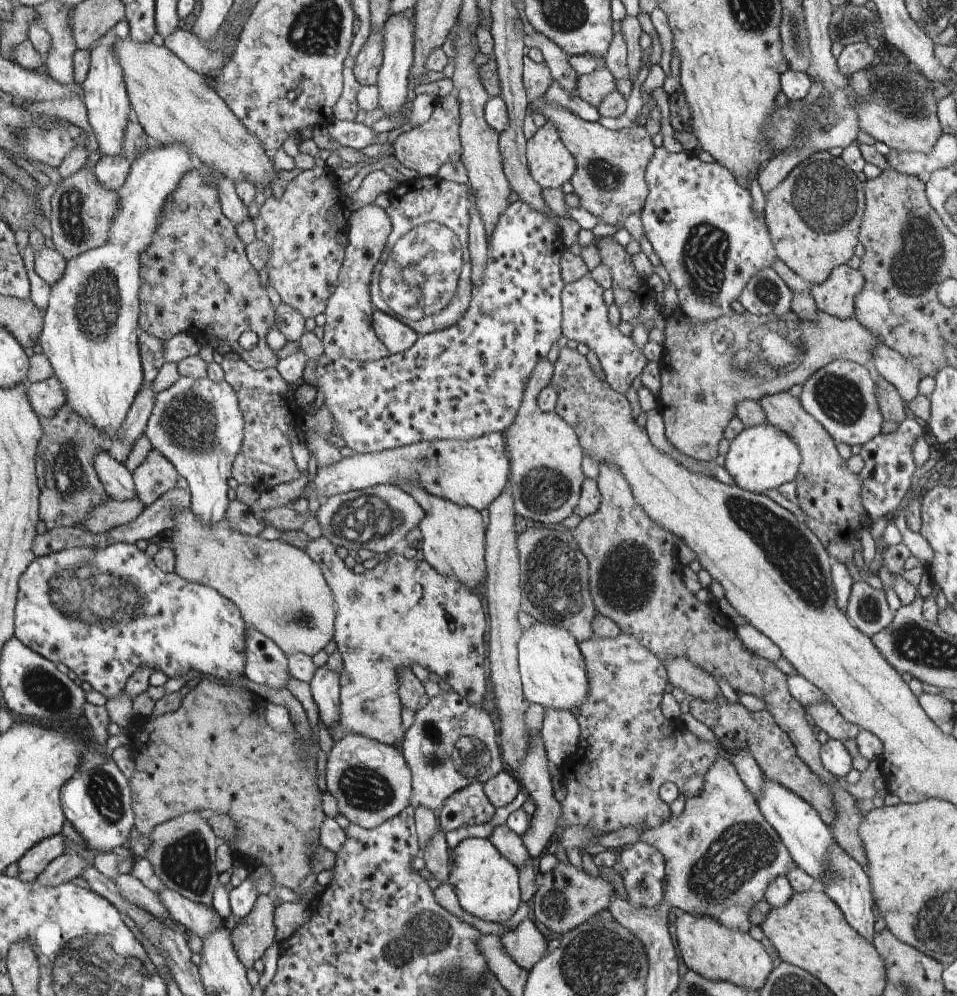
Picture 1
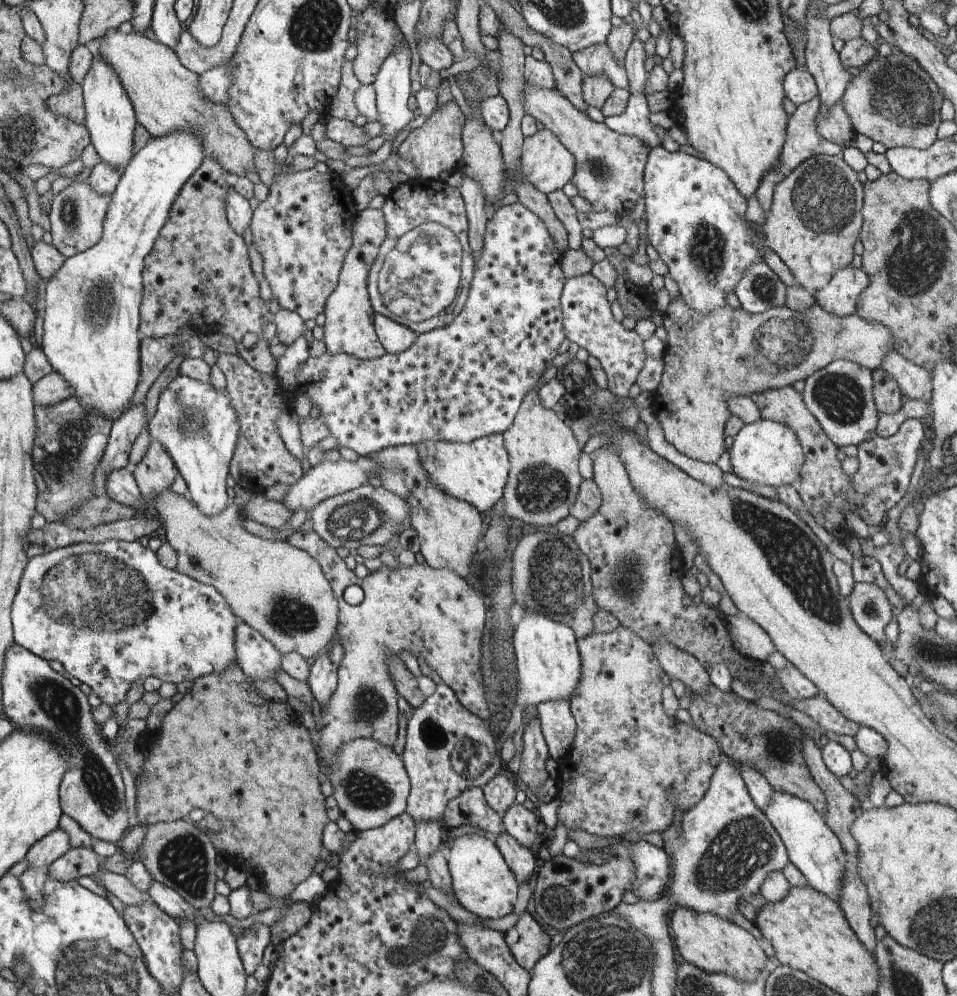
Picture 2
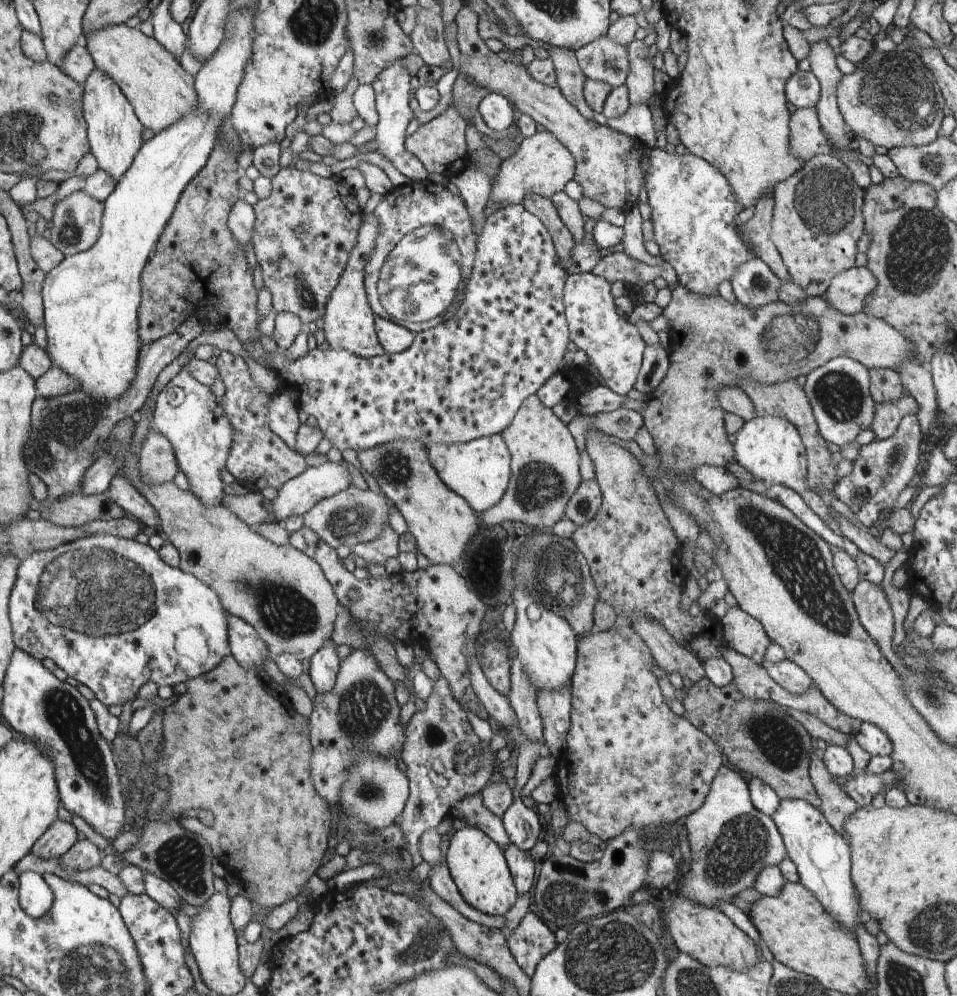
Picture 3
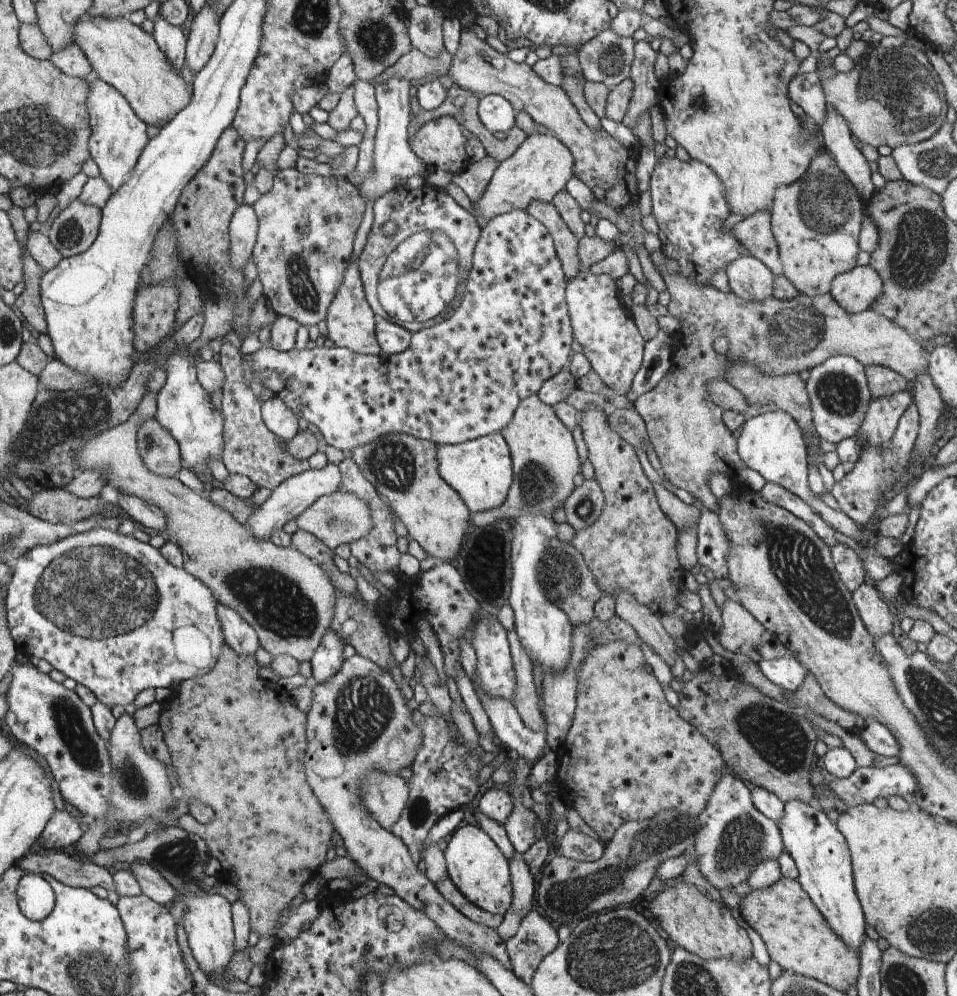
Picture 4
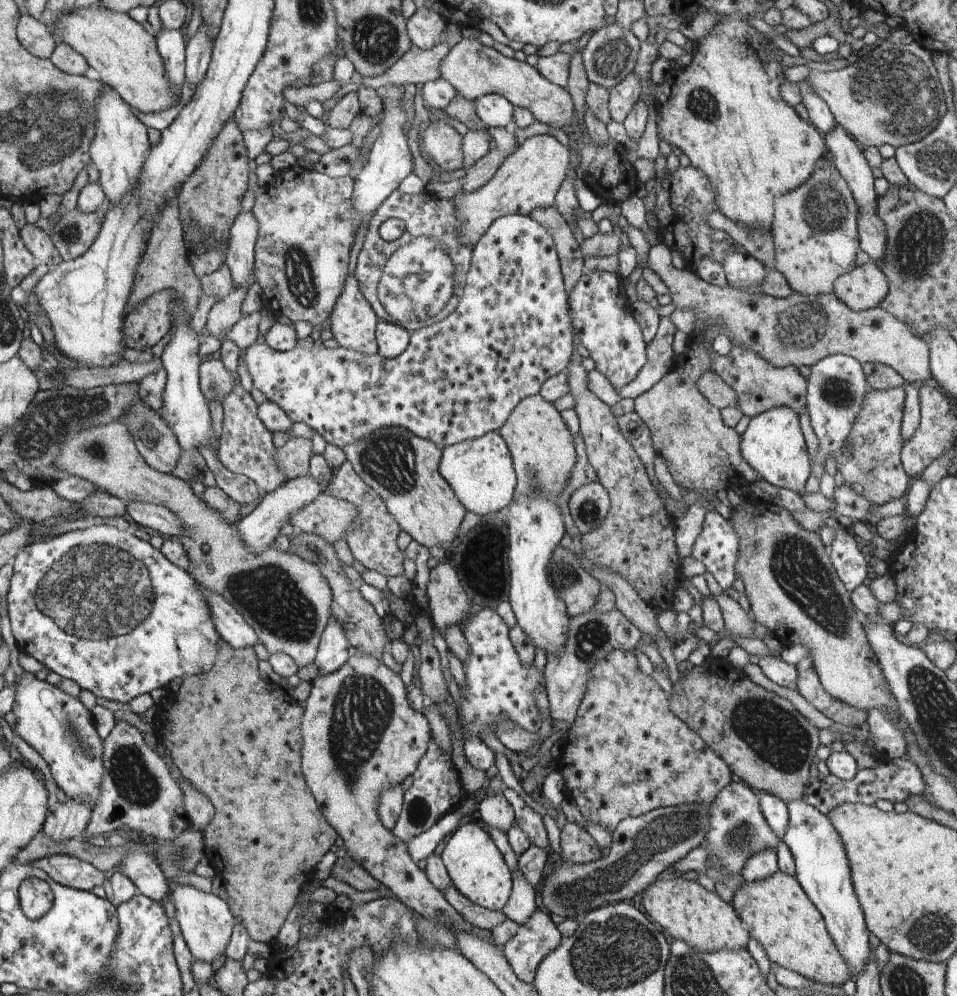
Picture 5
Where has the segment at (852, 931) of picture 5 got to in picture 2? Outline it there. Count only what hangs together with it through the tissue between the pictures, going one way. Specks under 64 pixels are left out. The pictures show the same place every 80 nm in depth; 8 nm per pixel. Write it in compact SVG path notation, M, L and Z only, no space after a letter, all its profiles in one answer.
M774 790L769 805L763 811L783 840L789 862L803 872L810 888L829 896L839 904L841 876L848 854L840 839L830 830L825 818L807 800Z

